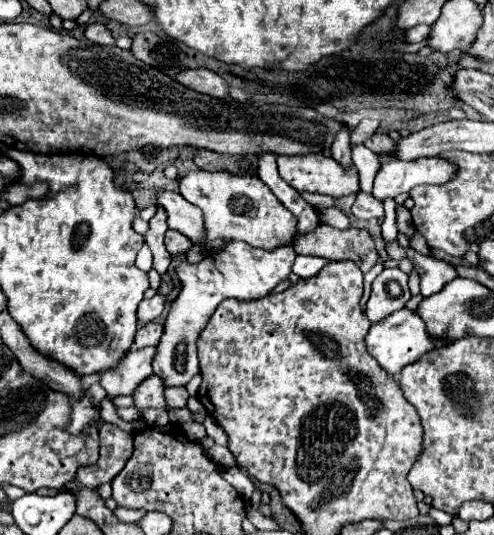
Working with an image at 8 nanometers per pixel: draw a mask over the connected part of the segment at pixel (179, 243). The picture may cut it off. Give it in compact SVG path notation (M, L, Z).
M166 231L166 249L170 255L178 255L178 253L186 253L190 249L190 241L180 233L180 231Z

